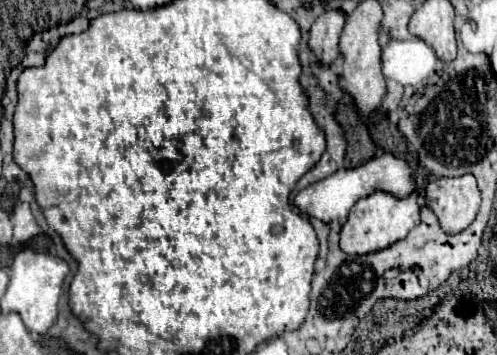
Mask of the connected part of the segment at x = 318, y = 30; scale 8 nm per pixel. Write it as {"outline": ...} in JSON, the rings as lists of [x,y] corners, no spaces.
{"outline":[[[330,10],[330,12],[324,12],[310,30],[308,46],[316,54],[320,64],[324,64],[324,66],[328,66],[336,58],[340,58],[338,38],[344,28],[344,20],[346,20],[346,16],[340,10]]]}

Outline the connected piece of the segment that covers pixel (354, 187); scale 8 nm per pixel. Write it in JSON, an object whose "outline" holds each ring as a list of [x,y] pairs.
{"outline":[[[384,152],[380,156],[374,156],[366,164],[360,164],[356,168],[348,168],[348,170],[338,170],[336,174],[320,180],[320,182],[314,182],[312,186],[308,186],[308,188],[304,188],[302,192],[296,194],[294,204],[306,216],[320,218],[324,224],[330,224],[330,222],[344,224],[346,218],[348,218],[350,208],[360,198],[366,198],[366,196],[374,194],[376,190],[388,192],[394,198],[406,198],[408,194],[412,194],[414,192],[414,182],[412,182],[410,166],[404,160],[398,160],[396,156]]]}

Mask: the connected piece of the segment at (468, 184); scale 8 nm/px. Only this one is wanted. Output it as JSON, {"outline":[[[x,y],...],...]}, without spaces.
{"outline":[[[472,174],[436,178],[426,184],[426,206],[438,216],[446,234],[458,234],[472,224],[480,208],[480,190]]]}

